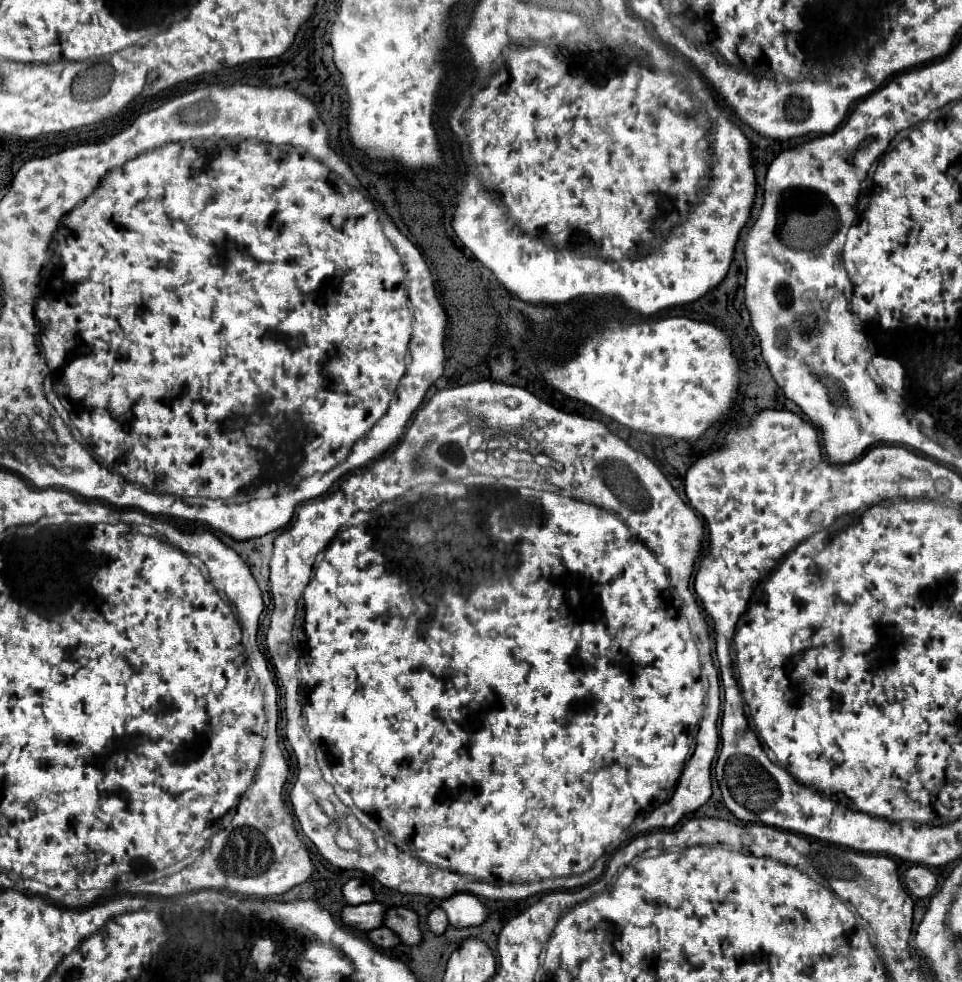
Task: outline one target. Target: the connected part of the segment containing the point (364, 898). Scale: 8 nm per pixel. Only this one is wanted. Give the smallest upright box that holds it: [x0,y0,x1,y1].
[343,879,375,905]

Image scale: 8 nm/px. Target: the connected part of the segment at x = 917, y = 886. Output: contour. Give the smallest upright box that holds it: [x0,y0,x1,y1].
[905,865,937,899]

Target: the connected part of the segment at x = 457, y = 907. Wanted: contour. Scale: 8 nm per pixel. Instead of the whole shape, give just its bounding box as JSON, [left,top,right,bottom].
[441,893,489,927]

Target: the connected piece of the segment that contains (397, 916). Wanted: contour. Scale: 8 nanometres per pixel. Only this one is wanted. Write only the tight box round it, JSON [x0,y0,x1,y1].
[385,907,423,945]

